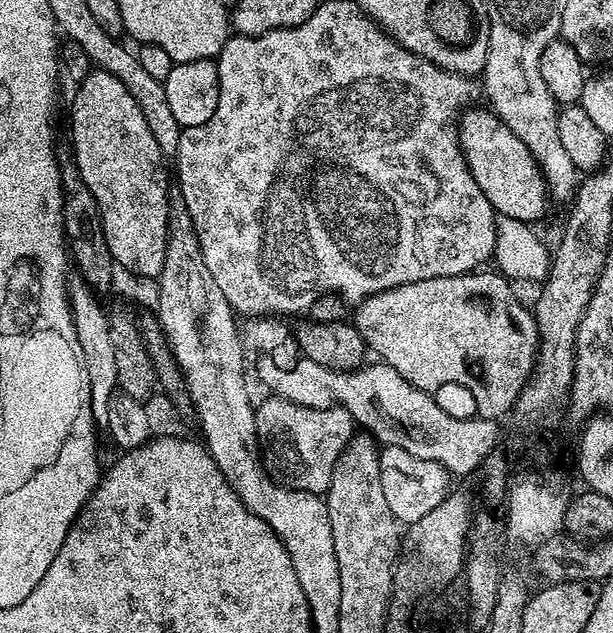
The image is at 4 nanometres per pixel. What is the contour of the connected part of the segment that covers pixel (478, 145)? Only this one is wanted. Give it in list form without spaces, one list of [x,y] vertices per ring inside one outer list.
[[[488,108],[476,109],[463,111],[458,123],[460,150],[470,168],[470,176],[474,176],[474,184],[482,188],[482,196],[490,200],[492,209],[499,217],[536,224],[547,212],[550,203],[543,172],[538,168],[534,156],[530,156],[530,148],[526,148],[526,144],[522,144],[522,140],[518,140],[518,136],[514,136],[506,124],[502,124],[497,114]]]

